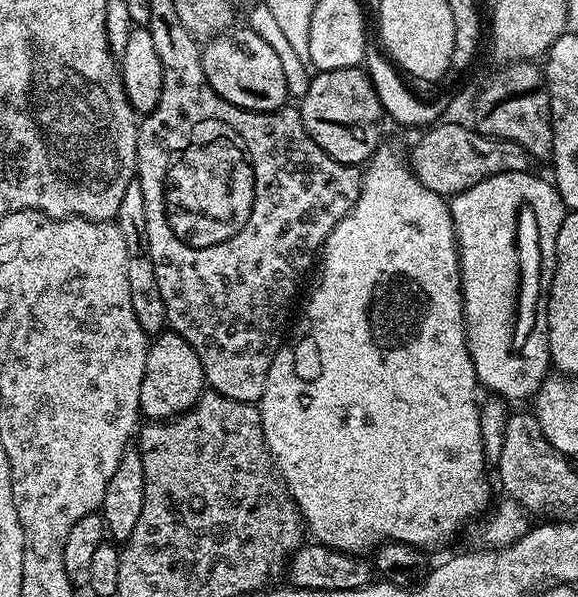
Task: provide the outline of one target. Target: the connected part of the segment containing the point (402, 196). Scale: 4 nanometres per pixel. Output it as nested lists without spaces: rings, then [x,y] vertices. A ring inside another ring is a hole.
[[[378,148],[377,152],[373,154],[367,168],[364,170],[361,179],[361,194],[355,203],[355,207],[351,207],[351,211],[337,224],[335,231],[331,231],[331,235],[325,240],[324,246],[320,250],[319,269],[321,265],[321,274],[317,277],[317,286],[310,291],[309,302],[306,303],[305,310],[302,311],[301,318],[297,321],[297,326],[295,326],[296,321],[292,326],[291,337],[293,333],[293,342],[290,345],[289,342],[282,344],[281,348],[277,350],[275,359],[271,363],[271,371],[267,371],[267,387],[263,391],[259,402],[265,446],[269,448],[269,460],[273,462],[274,470],[279,474],[286,491],[297,505],[297,510],[301,512],[301,519],[307,526],[308,536],[310,533],[313,536],[310,538],[318,545],[325,545],[329,549],[339,550],[340,553],[354,555],[368,554],[368,549],[369,552],[376,550],[378,545],[387,541],[402,541],[408,545],[418,547],[430,547],[429,545],[437,545],[440,541],[449,541],[477,512],[480,514],[490,504],[489,481],[485,478],[487,464],[484,459],[484,449],[479,429],[479,398],[477,399],[479,382],[475,375],[473,360],[469,354],[469,344],[465,338],[465,312],[461,302],[461,259],[457,256],[457,242],[453,236],[453,216],[449,213],[449,201],[442,194],[423,187],[423,183],[419,183],[419,179],[414,177],[407,168],[407,161],[404,156],[400,157],[395,150],[385,148]]]

